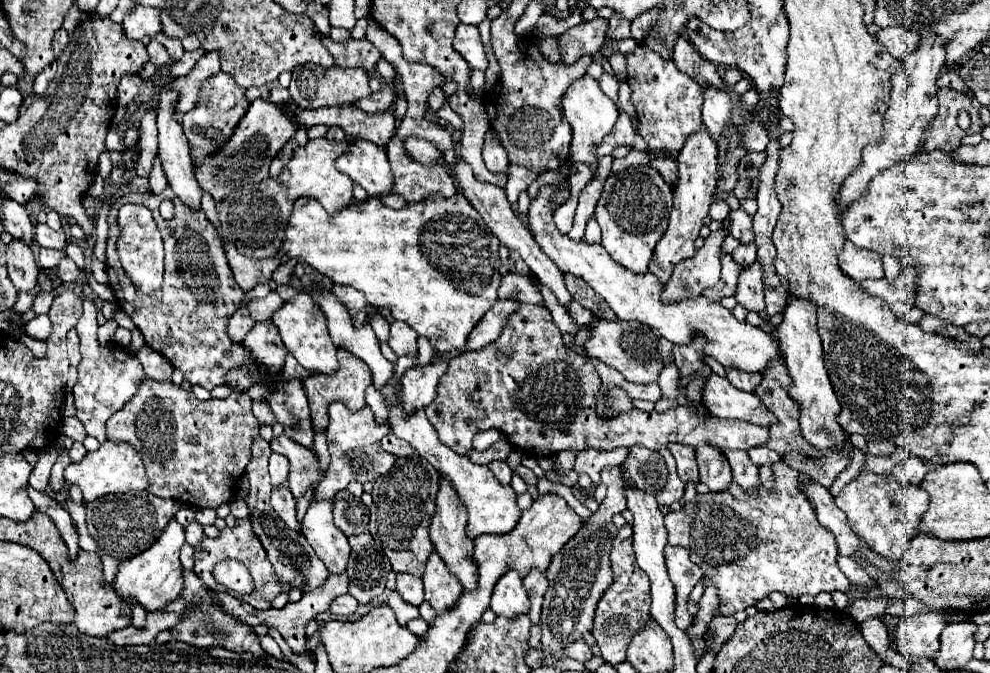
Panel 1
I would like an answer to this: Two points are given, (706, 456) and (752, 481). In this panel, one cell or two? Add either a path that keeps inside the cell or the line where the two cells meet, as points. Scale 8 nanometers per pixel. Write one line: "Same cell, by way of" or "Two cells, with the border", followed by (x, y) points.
Two cells, with the border (720, 449), (721, 453), (724, 454), (725, 459), (729, 462), (729, 465), (731, 466), (734, 480)

